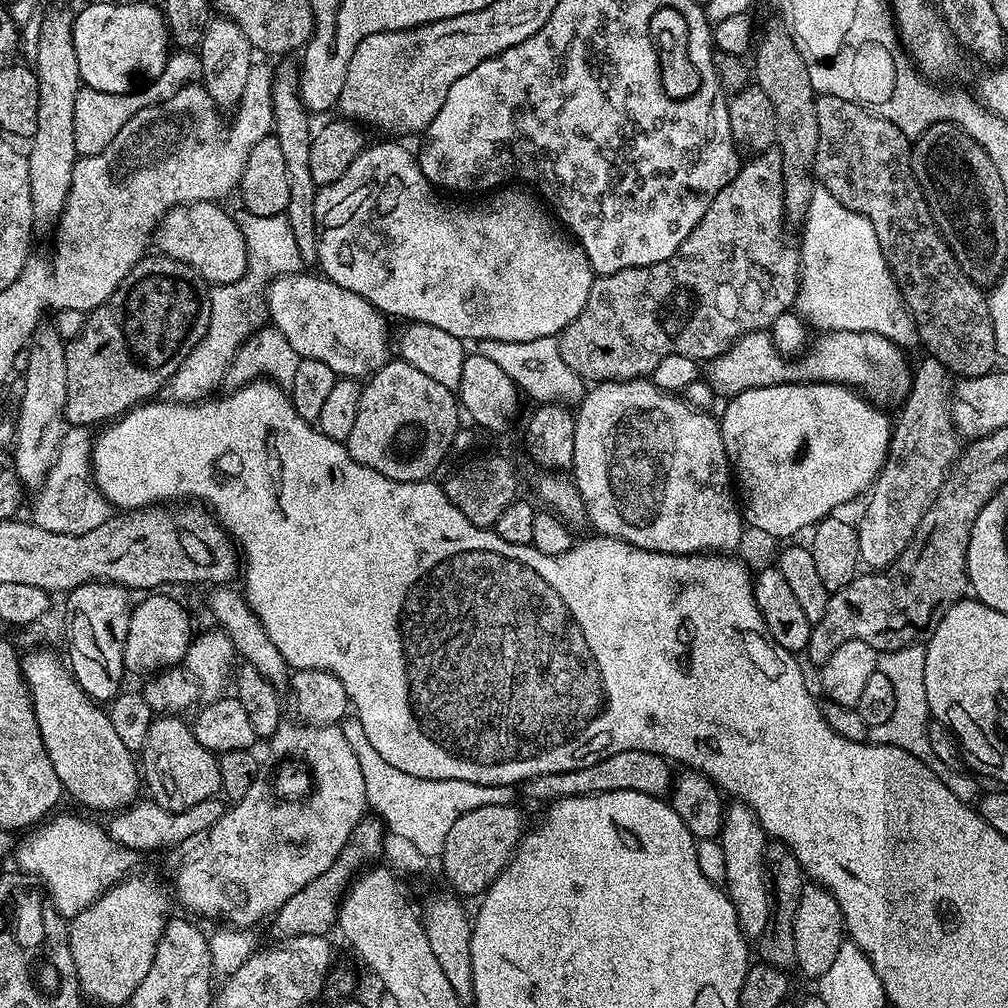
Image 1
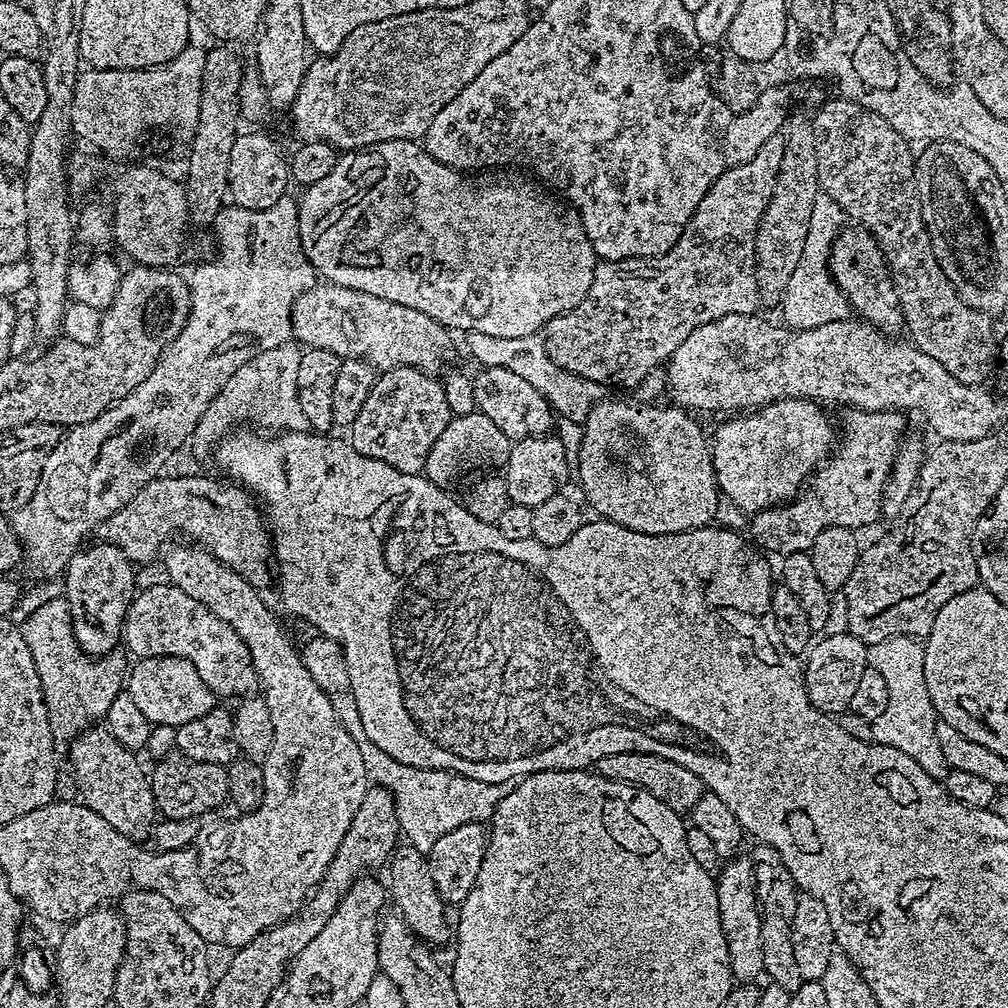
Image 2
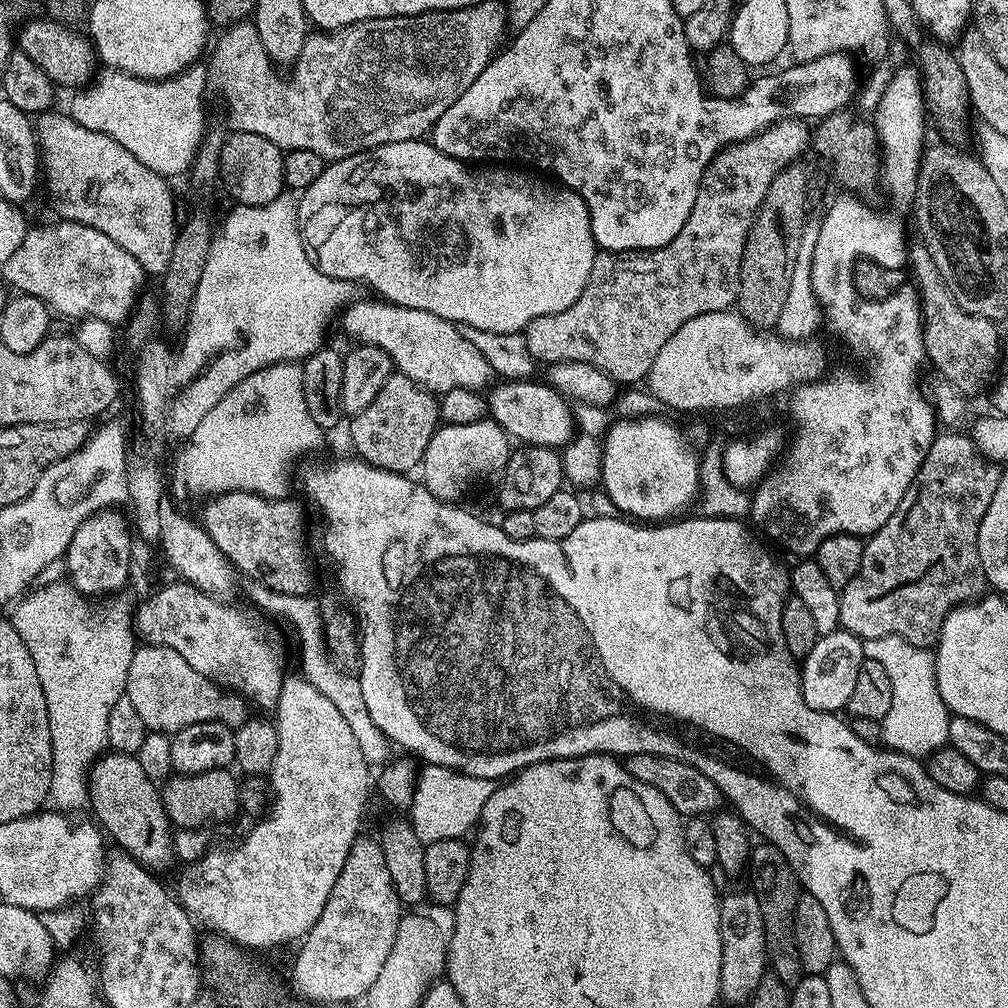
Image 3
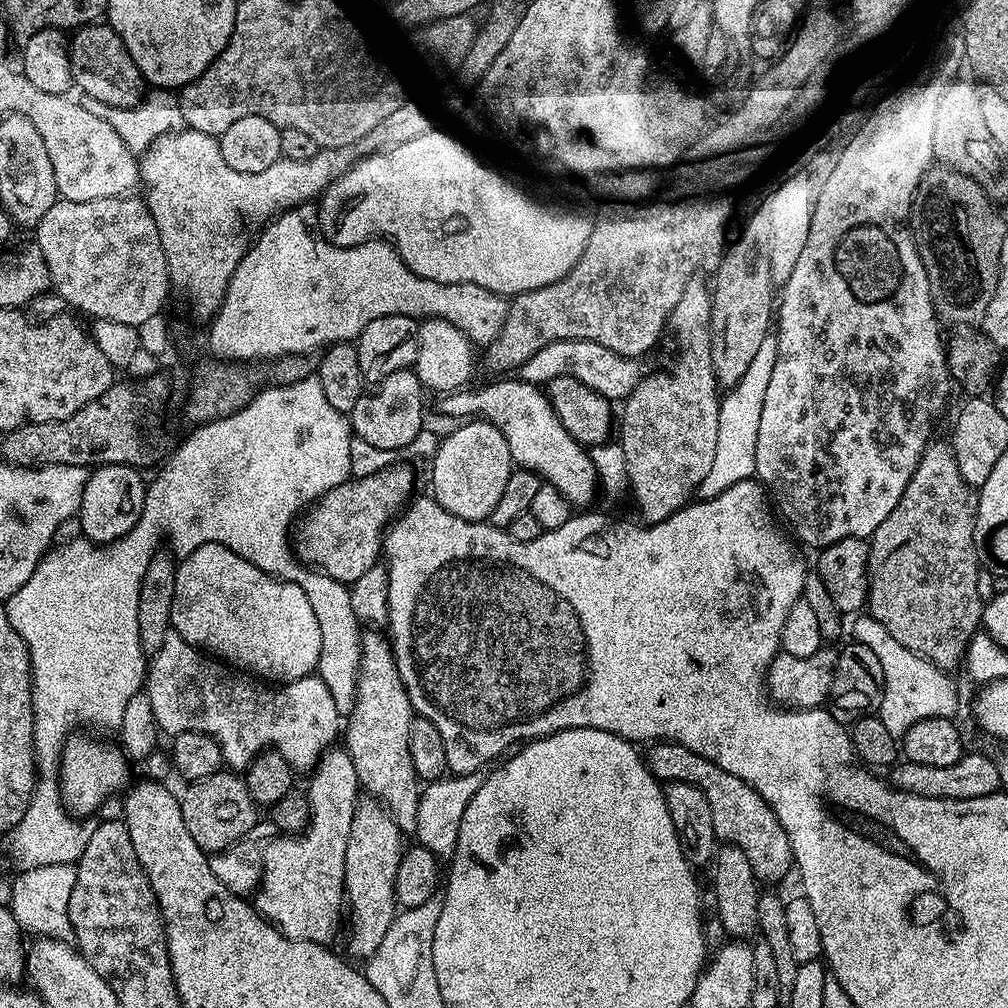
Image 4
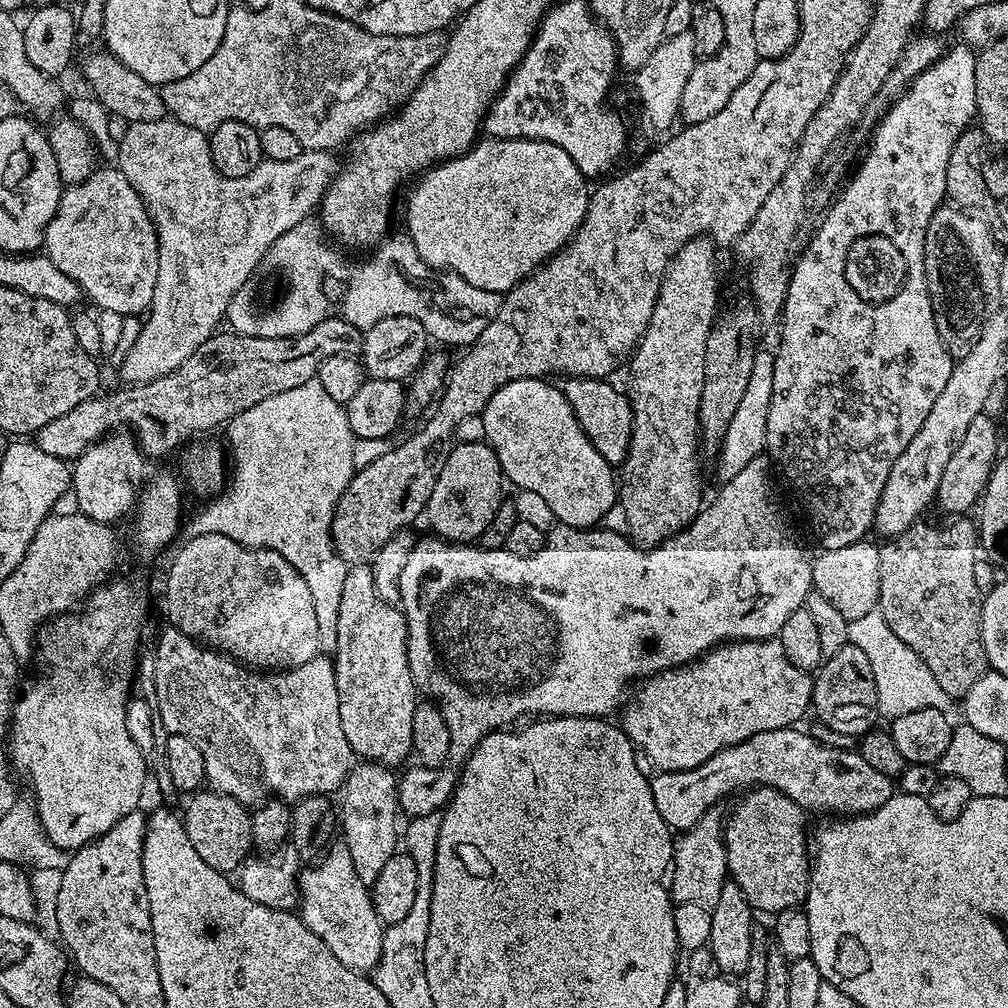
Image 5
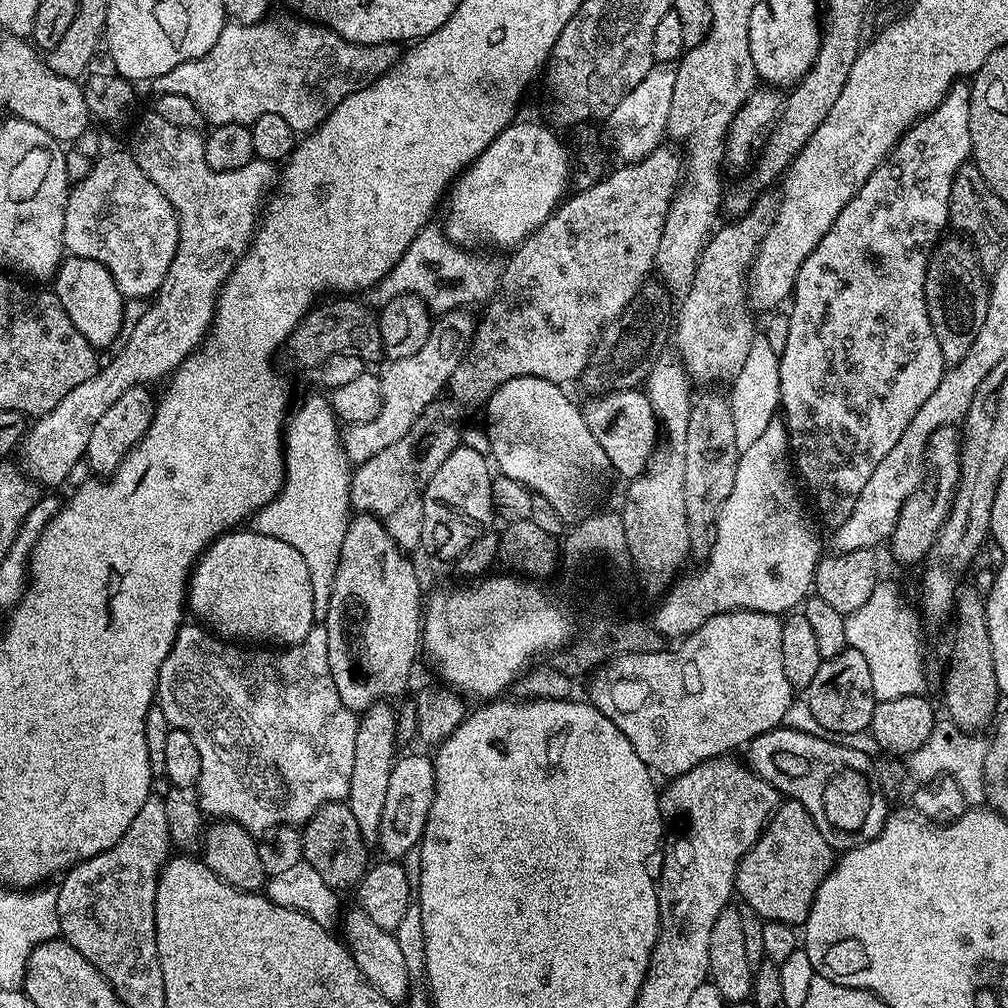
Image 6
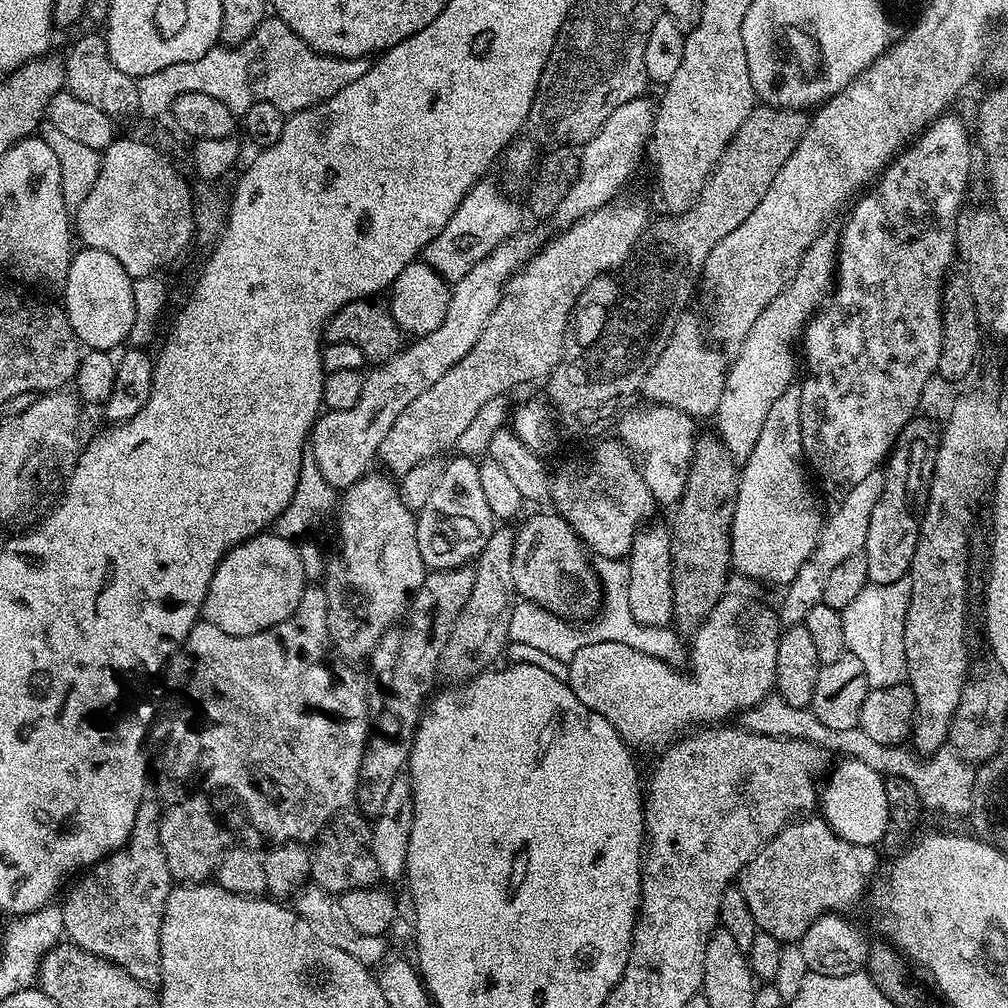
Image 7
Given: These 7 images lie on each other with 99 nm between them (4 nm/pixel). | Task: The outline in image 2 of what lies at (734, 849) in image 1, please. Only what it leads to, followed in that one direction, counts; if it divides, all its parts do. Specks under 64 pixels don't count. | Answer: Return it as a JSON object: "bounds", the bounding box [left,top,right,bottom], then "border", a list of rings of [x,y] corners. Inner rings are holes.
{"bounds":[716,858,764,982],"border":[[[733,858],[719,869],[716,880],[718,894],[718,914],[722,922],[722,934],[726,938],[726,946],[730,954],[730,970],[736,982],[752,982],[764,970],[762,962],[762,922],[760,906],[756,903],[756,887],[754,886],[754,866],[751,859]]]}

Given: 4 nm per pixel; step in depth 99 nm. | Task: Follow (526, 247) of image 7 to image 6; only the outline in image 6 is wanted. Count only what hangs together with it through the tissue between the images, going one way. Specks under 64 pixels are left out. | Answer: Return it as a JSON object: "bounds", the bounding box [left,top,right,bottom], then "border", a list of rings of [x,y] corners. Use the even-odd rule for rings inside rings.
{"bounds":[342,310,474,465],"border":[[[468,310],[443,313],[433,323],[430,338],[426,338],[418,354],[410,354],[410,358],[385,363],[384,372],[379,373],[384,401],[378,414],[374,414],[370,422],[350,424],[343,429],[342,447],[348,455],[349,465],[365,464],[370,458],[374,458],[374,454],[378,454],[378,450],[394,446],[394,442],[398,442],[398,438],[402,438],[402,434],[406,434],[410,426],[414,426],[414,422],[426,410],[426,406],[444,391],[450,374],[458,370],[458,362],[462,362],[472,344],[474,316],[472,320],[470,313]]]}

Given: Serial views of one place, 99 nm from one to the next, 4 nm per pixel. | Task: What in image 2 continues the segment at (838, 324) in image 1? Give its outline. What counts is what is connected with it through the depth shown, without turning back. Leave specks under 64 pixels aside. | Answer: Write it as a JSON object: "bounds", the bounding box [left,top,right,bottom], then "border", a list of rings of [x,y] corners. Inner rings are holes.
{"bounds":[778,191,849,330],"border":[[[817,191],[814,198],[814,210],[810,213],[810,226],[806,230],[806,246],[802,246],[802,258],[798,258],[798,266],[794,266],[790,286],[786,286],[784,299],[778,305],[778,312],[792,319],[790,324],[795,330],[810,330],[814,326],[822,326],[825,322],[849,319],[849,302],[840,293],[840,287],[836,285],[832,273],[828,271],[832,243],[840,235],[845,220],[846,217],[834,202],[834,198],[830,198],[822,191]],[[812,312],[820,313],[812,316]]]}

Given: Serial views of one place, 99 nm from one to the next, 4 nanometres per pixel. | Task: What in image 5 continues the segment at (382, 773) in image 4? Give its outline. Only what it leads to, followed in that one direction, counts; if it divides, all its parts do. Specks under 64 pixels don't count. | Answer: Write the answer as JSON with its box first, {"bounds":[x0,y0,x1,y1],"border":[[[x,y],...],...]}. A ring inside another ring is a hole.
{"bounds":[334,562,418,766],"border":[[[356,562],[349,567],[346,583],[342,585],[334,663],[338,686],[338,714],[342,714],[342,730],[346,734],[346,742],[350,742],[353,753],[365,761],[389,766],[397,766],[396,764],[402,763],[407,756],[411,757],[418,689],[410,674],[408,627],[404,621],[403,611],[379,596],[378,590],[375,589],[372,569],[364,562]]]}

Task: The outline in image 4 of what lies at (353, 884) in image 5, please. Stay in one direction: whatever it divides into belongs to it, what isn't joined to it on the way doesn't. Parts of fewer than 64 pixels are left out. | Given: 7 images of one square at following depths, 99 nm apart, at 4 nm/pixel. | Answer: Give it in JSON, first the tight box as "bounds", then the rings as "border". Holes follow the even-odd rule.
{"bounds":[254,746,361,945],"border":[[[333,746],[328,749],[320,758],[320,763],[316,765],[311,773],[308,788],[306,787],[306,795],[308,797],[308,805],[310,806],[310,814],[308,816],[308,826],[299,834],[280,834],[264,844],[263,854],[263,872],[261,874],[259,887],[254,892],[254,907],[268,923],[276,927],[281,934],[291,940],[305,940],[306,942],[314,942],[315,944],[327,945],[328,940],[332,940],[336,936],[336,931],[340,928],[340,920],[342,924],[342,913],[346,908],[346,897],[344,894],[344,871],[346,870],[346,842],[350,834],[350,822],[354,818],[354,806],[358,797],[361,795],[360,779],[358,774],[354,774],[354,762],[350,758],[350,754],[343,747]]]}

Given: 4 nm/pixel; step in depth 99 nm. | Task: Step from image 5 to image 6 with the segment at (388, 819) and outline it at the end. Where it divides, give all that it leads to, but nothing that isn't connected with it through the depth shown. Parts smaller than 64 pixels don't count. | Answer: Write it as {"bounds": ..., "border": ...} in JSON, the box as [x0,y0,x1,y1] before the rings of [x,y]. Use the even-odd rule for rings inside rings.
{"bounds":[346,702,398,842],"border":[[[377,702],[365,708],[359,717],[354,738],[354,774],[350,774],[350,790],[346,801],[350,814],[358,822],[365,842],[376,842],[379,838],[379,822],[385,805],[386,788],[390,772],[398,759],[396,752],[396,712],[391,703]]]}

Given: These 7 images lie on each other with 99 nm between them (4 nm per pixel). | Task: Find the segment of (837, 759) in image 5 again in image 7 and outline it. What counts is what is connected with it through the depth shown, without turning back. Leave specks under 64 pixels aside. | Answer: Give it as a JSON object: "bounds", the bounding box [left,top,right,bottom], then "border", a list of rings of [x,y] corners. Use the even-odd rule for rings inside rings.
{"bounds":[818,758,890,845],"border":[[[844,758],[836,769],[827,773],[828,781],[823,781],[818,796],[818,808],[824,821],[846,842],[879,845],[879,840],[890,829],[890,817],[886,806],[885,777],[870,769],[862,761]]]}

